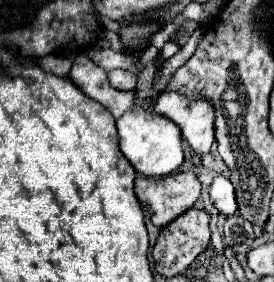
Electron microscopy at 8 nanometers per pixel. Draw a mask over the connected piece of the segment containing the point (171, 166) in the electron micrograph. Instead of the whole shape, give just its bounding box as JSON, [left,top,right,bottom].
[117,106,183,178]

